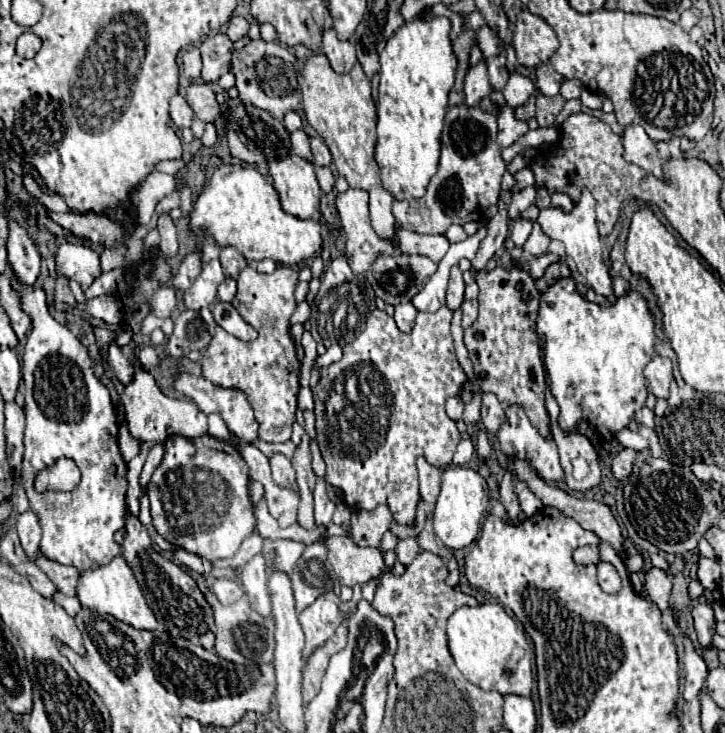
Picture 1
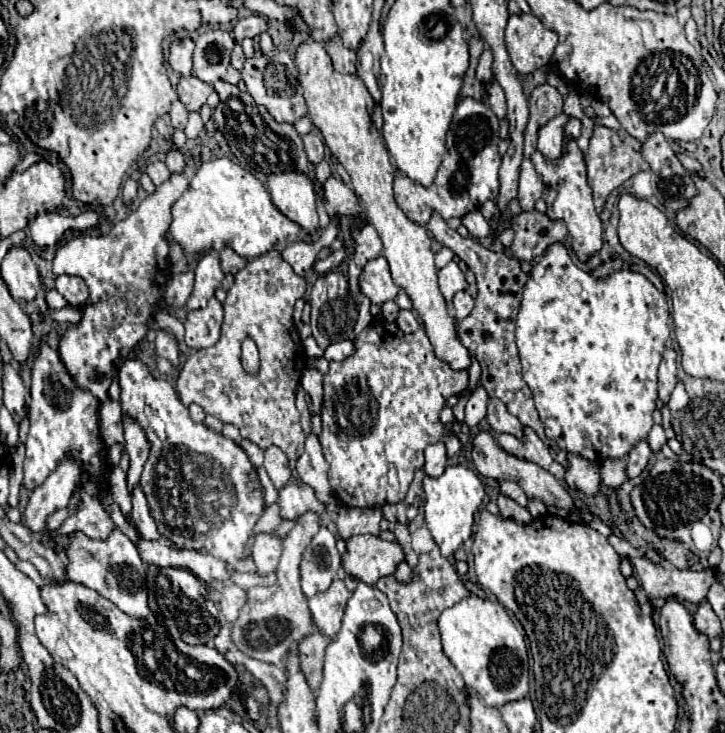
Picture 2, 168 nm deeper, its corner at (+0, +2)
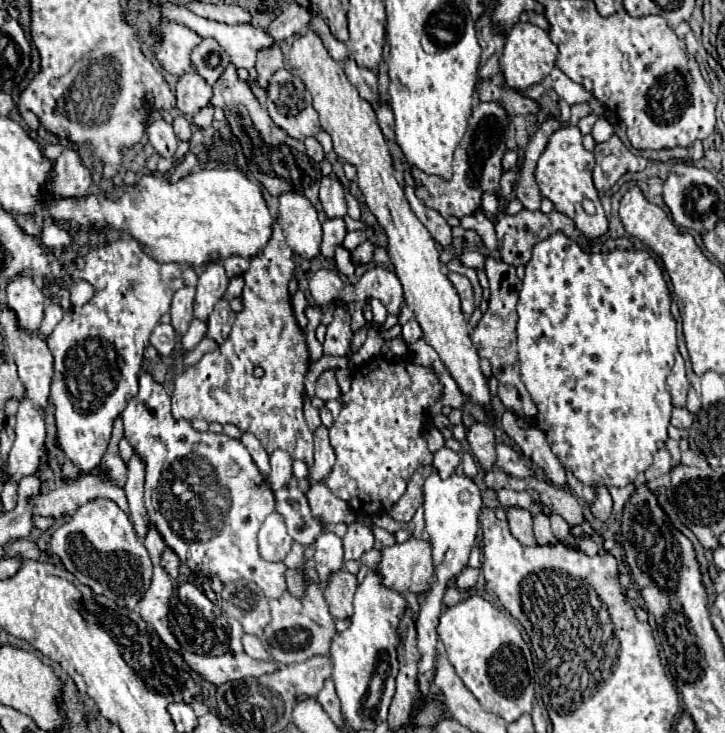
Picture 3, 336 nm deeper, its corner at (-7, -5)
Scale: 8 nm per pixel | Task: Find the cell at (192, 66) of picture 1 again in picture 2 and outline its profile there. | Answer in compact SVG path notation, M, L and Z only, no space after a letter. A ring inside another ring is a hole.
M190 37L178 39L170 45L170 55L168 63L174 71L178 71L182 77L192 73L192 51L194 51L194 41Z

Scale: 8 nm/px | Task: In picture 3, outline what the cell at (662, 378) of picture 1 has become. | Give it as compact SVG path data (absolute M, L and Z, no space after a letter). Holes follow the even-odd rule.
M675 354L675 366L671 370L671 374L667 376L667 384L671 388L671 400L673 406L683 408L687 402L687 390L689 390L689 380L685 376L685 362L681 358L681 354Z

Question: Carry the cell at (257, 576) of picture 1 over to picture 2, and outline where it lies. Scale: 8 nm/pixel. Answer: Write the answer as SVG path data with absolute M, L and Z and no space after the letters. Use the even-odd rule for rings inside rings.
M258 533L252 545L252 557L258 565L258 575L266 577L272 573L282 555L282 541L274 533Z

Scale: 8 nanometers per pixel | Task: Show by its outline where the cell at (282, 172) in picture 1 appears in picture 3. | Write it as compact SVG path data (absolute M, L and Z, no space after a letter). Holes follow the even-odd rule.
M285 192L279 198L279 224L287 236L287 244L301 258L311 260L319 254L321 222L315 206L299 192Z

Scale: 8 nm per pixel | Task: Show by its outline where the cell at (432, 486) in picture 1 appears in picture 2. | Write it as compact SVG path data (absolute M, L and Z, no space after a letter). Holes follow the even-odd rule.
M434 443L434 445L428 445L426 451L426 463L424 463L424 471L426 475L430 477L440 477L446 469L446 463L448 463L448 453L446 453L446 445L444 443Z

